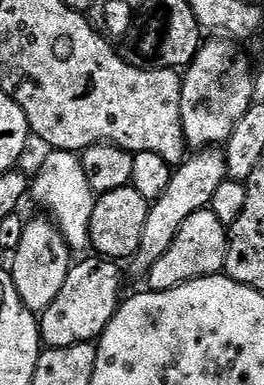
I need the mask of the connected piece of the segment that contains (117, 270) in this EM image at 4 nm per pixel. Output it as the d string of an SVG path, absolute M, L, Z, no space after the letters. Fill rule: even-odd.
M86 255L83 261L75 260L70 266L68 275L64 279L64 287L60 287L60 295L48 303L48 307L40 315L38 332L42 335L42 344L46 349L59 349L60 347L72 347L73 345L88 345L97 342L102 332L112 323L120 302L122 293L122 269L117 260L97 255Z

